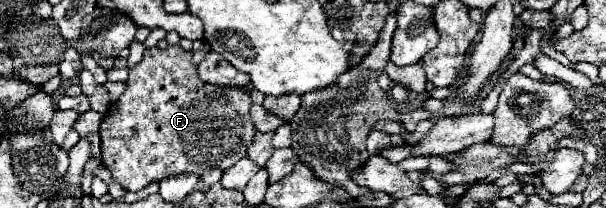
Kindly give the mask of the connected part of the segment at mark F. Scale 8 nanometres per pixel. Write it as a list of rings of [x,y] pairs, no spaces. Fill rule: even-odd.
[[[174,45],[174,47],[166,47],[166,49],[160,49],[158,47],[152,47],[152,49],[146,49],[144,51],[144,59],[134,67],[130,69],[128,73],[128,81],[126,81],[126,89],[124,93],[120,95],[120,99],[116,103],[110,103],[108,107],[108,113],[104,115],[104,121],[100,125],[100,143],[102,143],[102,163],[108,167],[108,171],[112,173],[114,181],[118,181],[120,185],[124,185],[126,191],[140,191],[144,187],[148,187],[150,183],[154,181],[160,181],[164,177],[170,177],[170,175],[178,175],[178,173],[194,173],[194,175],[202,175],[208,167],[220,167],[220,169],[228,169],[232,167],[238,159],[242,159],[246,155],[246,149],[250,147],[252,143],[252,135],[254,135],[254,125],[252,125],[252,119],[250,119],[250,91],[236,91],[236,87],[224,87],[224,91],[220,91],[218,87],[208,87],[208,83],[200,83],[198,75],[196,75],[196,67],[192,65],[192,53],[186,53],[182,47]]]

